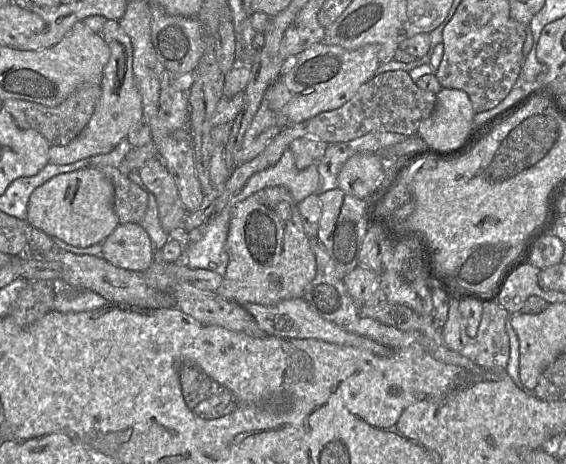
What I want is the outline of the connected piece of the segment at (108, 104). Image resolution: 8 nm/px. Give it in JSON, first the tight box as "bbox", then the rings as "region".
{"bbox":[50,20,143,165],"region":[[[108,20],[101,36],[109,46],[111,56],[103,70],[99,102],[88,124],[74,140],[67,145],[50,147],[50,164],[66,165],[109,153],[126,138],[129,130],[143,117],[141,97],[133,74],[133,47],[130,37],[117,20]]]}

